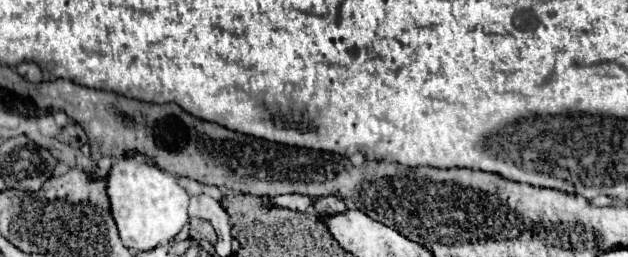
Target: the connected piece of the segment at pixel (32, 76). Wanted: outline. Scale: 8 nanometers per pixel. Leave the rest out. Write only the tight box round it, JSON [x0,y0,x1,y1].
[16,62,42,84]

